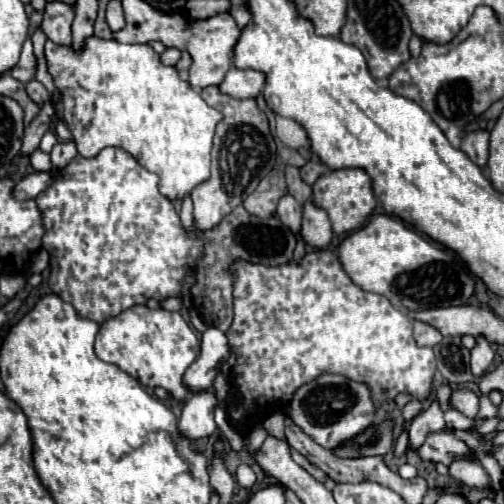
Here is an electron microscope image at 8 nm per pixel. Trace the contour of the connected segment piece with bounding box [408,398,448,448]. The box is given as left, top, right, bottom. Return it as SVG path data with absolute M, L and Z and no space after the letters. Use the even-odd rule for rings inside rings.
M434 398L432 404L422 410L410 424L410 446L412 448L418 448L424 444L426 436L432 434L432 432L442 432L442 430L448 430L446 422L444 422L444 412L440 408L440 402Z

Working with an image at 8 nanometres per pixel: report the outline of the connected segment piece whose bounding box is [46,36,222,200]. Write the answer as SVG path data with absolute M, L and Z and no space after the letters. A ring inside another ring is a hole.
M92 36L86 40L86 48L82 52L74 52L70 46L58 46L46 40L46 62L56 88L62 92L64 122L68 122L68 128L74 134L80 156L94 158L108 146L132 152L134 158L140 154L140 166L160 176L158 190L168 200L186 198L198 184L210 178L212 140L222 114L208 106L200 98L198 90L180 80L176 68L164 66L150 46L120 44L116 40Z

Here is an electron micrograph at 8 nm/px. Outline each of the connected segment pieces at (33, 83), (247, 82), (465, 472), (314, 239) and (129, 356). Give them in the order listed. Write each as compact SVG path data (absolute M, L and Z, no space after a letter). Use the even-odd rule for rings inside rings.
M30 80L30 82L26 84L26 92L28 92L28 96L30 96L38 106L48 100L48 90L46 90L44 84L40 84L38 80Z
M230 68L226 78L220 82L220 92L238 100L256 98L264 86L264 76L256 70L238 70Z
M464 458L452 462L450 466L450 476L460 480L462 484L466 484L468 488L478 488L478 490L492 490L490 484L490 476L486 474L486 470L482 468L482 464L474 464L468 462Z
M312 202L304 204L304 220L302 220L300 236L310 248L318 248L318 250L328 248L332 242L330 220L326 212L316 208Z
M142 304L132 306L118 316L106 320L96 336L96 356L110 364L118 364L124 372L130 372L144 386L162 386L176 402L182 402L188 394L188 386L182 376L186 368L198 358L200 340L192 326L182 318L180 312L150 310Z

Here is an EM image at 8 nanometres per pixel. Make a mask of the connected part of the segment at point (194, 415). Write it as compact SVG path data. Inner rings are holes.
M212 388L194 392L192 396L188 396L180 416L182 434L188 436L190 440L210 436L216 430L216 422L214 422L216 402L218 402L216 392Z

